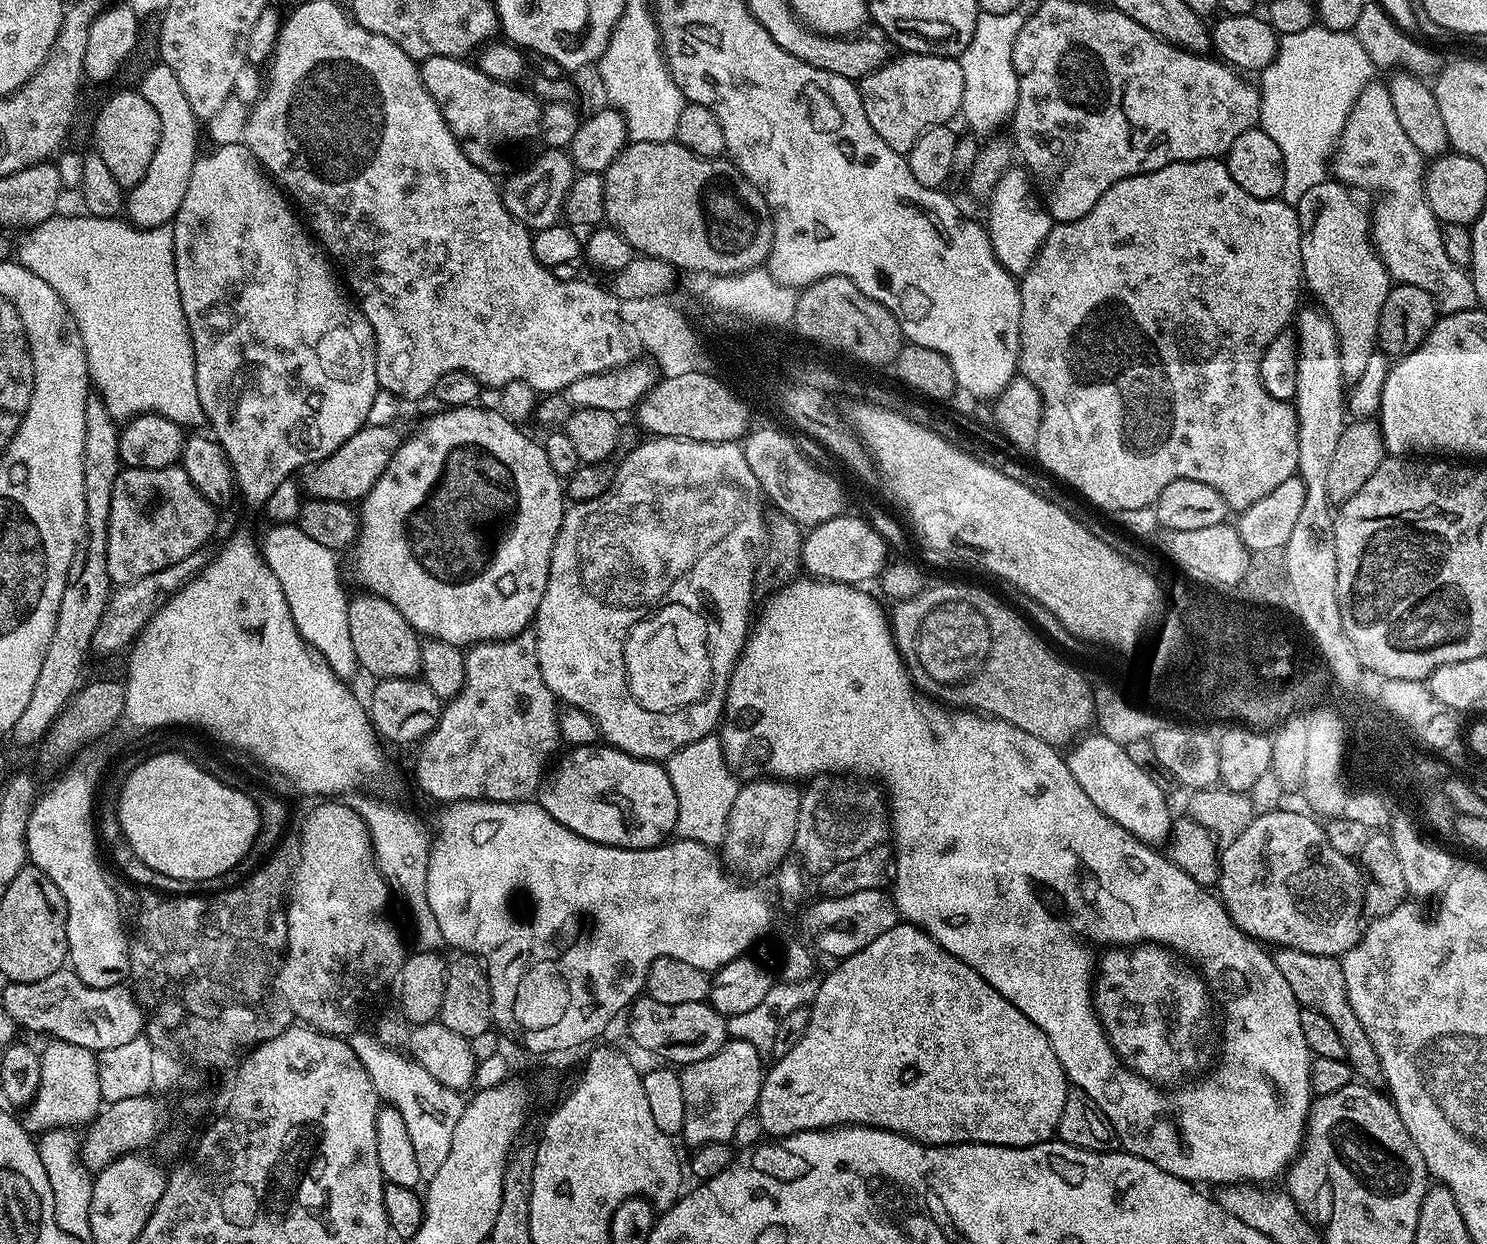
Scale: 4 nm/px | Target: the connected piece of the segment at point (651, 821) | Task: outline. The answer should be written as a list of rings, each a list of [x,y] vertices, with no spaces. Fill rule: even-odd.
[[[603,742],[581,744],[562,756],[559,757],[560,765],[545,775],[538,789],[538,803],[562,822],[562,826],[574,830],[574,834],[582,834],[582,838],[590,838],[590,842],[615,848],[654,848],[675,833],[678,798],[674,794],[674,782],[670,782],[670,774],[663,763],[631,756]]]

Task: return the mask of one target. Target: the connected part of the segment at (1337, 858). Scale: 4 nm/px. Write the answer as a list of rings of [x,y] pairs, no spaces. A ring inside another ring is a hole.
[[[1277,810],[1272,813],[1253,815],[1250,826],[1234,838],[1234,842],[1223,845],[1220,857],[1220,879],[1218,881],[1218,895],[1224,904],[1224,909],[1230,914],[1230,918],[1240,927],[1245,936],[1252,937],[1257,942],[1263,942],[1268,946],[1276,948],[1297,948],[1306,954],[1326,954],[1327,956],[1343,957],[1344,953],[1349,952],[1352,947],[1360,940],[1362,935],[1362,923],[1360,924],[1360,911],[1363,913],[1366,908],[1366,897],[1364,894],[1365,881],[1362,879],[1361,869],[1357,861],[1350,856],[1344,856],[1331,846],[1325,825],[1321,823],[1315,815],[1307,811],[1284,812]]]

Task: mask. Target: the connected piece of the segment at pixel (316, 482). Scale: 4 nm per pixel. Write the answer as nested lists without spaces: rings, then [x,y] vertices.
[[[369,423],[359,428],[345,444],[338,446],[334,454],[319,460],[303,473],[302,488],[311,499],[340,500],[359,502],[366,493],[382,478],[390,458],[398,450],[402,439],[400,428],[396,424]]]

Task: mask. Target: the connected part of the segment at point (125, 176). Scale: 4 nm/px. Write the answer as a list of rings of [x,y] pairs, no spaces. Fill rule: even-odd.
[[[139,90],[116,92],[101,106],[100,113],[96,116],[96,129],[93,130],[92,136],[96,139],[94,151],[102,158],[102,162],[106,162],[110,174],[114,174],[114,182],[118,182],[125,190],[131,190],[135,184],[142,182],[146,169],[150,167],[150,158],[154,158],[154,150],[158,150],[160,137],[158,114],[154,111],[154,106],[146,102],[146,98]]]

